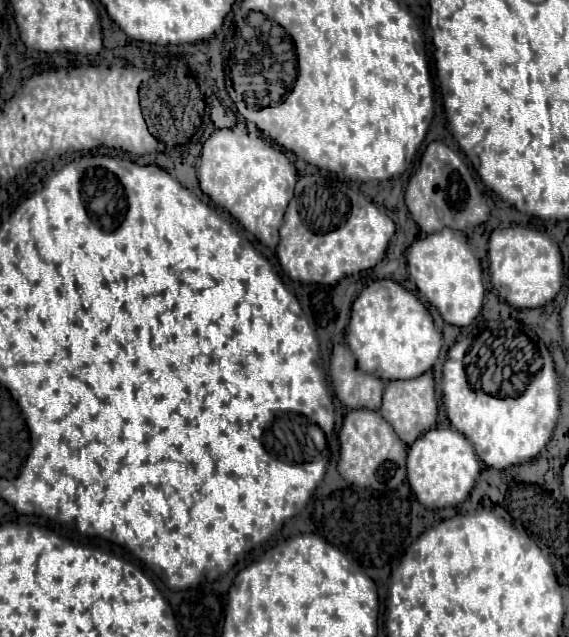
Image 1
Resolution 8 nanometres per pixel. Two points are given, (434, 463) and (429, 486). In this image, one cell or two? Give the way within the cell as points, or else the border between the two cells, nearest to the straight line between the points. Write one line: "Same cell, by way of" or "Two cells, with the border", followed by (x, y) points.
Same cell, by way of (425, 469)

